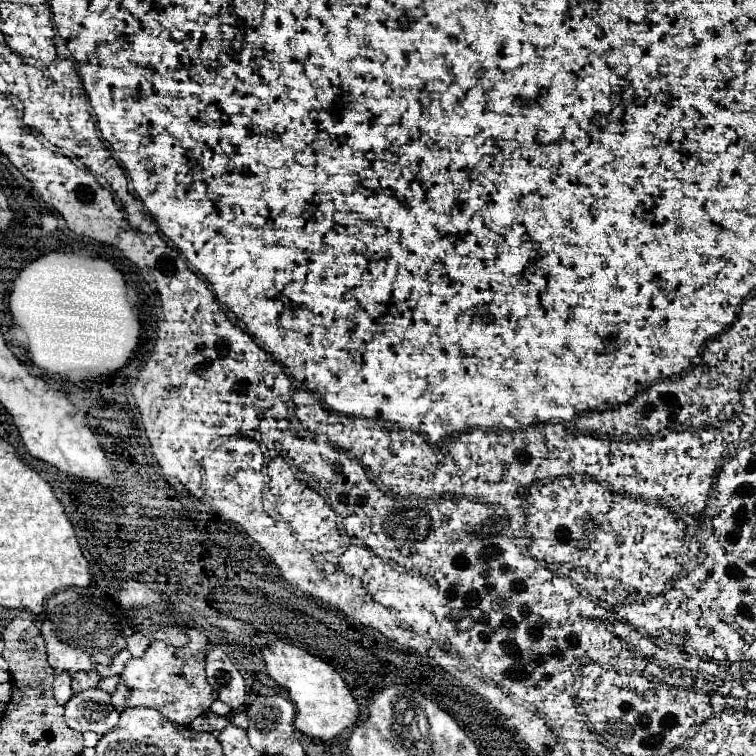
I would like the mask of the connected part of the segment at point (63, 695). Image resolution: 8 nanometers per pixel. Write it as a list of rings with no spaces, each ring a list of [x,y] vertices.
[[[57,673],[57,675],[55,675],[53,695],[55,695],[57,703],[61,703],[61,705],[65,705],[65,703],[69,701],[69,697],[73,695],[69,683],[71,683],[71,675],[69,675],[69,673]]]

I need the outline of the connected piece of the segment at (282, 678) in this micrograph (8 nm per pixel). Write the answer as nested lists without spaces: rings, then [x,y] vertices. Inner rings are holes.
[[[273,641],[271,645],[267,645],[263,649],[263,657],[267,673],[289,691],[293,703],[297,705],[295,727],[303,735],[321,741],[331,741],[359,721],[361,711],[357,699],[351,695],[351,689],[347,687],[345,679],[329,663],[283,641]]]

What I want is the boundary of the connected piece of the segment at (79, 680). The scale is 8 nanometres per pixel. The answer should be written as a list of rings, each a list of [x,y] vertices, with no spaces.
[[[81,671],[73,675],[73,691],[87,691],[87,689],[97,689],[101,675],[97,671]]]

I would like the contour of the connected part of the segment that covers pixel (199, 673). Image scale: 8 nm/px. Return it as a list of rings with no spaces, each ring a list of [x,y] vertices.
[[[189,629],[190,643],[185,647],[173,647],[163,641],[151,641],[143,657],[129,659],[123,673],[119,675],[119,685],[111,695],[111,703],[123,711],[129,707],[151,707],[161,711],[173,723],[189,725],[195,717],[209,711],[211,703],[219,697],[217,691],[209,685],[205,675],[205,645],[207,637]]]

